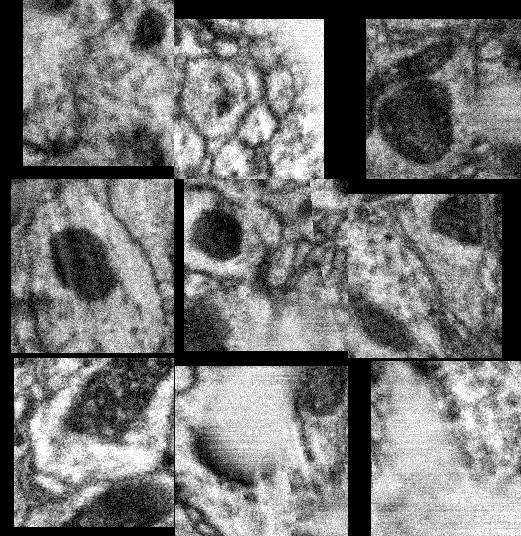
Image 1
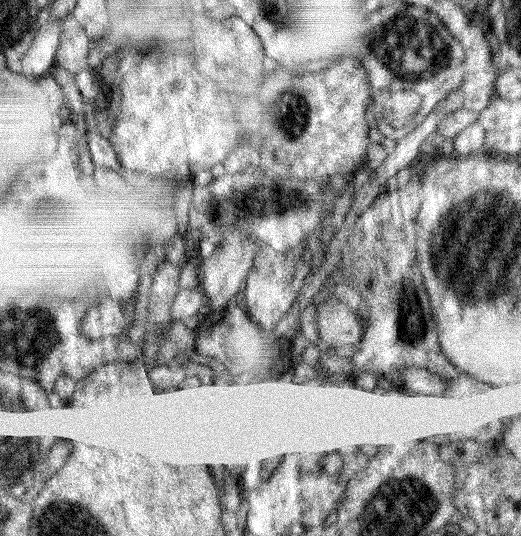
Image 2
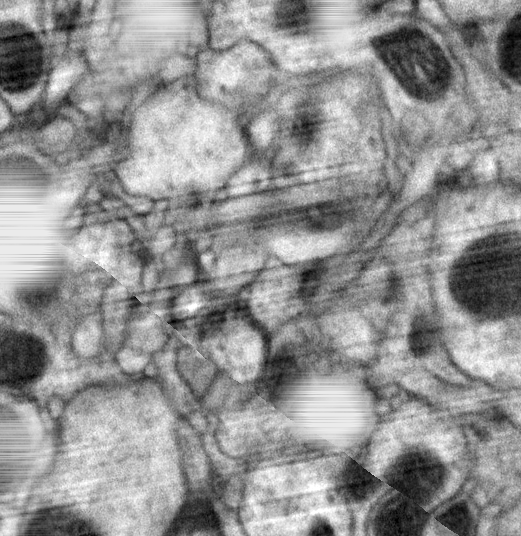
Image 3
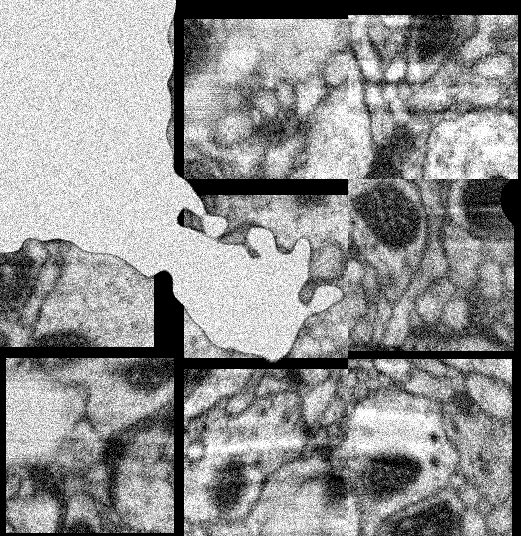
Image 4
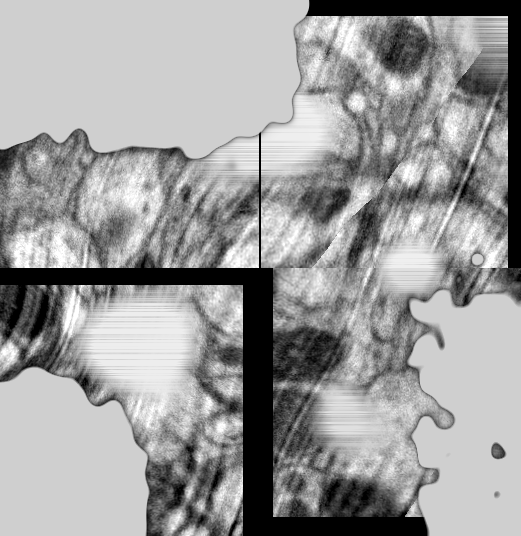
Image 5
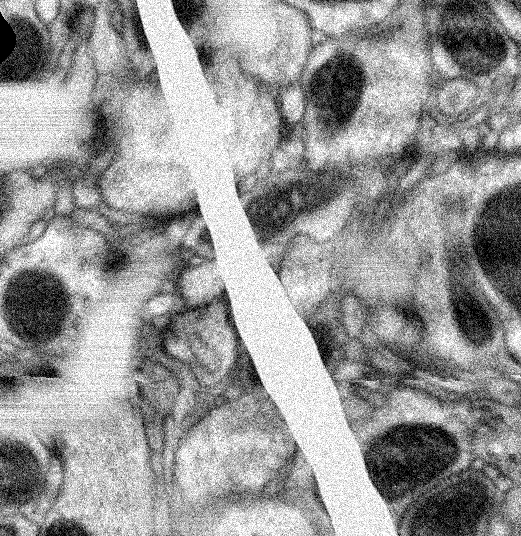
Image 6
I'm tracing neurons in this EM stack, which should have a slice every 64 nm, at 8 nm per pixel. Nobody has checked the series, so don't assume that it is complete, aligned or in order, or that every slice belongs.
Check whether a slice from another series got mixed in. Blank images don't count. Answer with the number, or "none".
1

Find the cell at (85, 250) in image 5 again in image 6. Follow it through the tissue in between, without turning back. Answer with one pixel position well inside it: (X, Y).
(250, 533)

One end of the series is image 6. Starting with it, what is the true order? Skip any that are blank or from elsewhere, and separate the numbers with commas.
6, 2, 3, 4, 5

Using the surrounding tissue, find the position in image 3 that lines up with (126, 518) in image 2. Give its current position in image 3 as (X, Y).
(107, 499)

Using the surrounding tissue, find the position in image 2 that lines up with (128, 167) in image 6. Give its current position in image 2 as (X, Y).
(131, 124)

